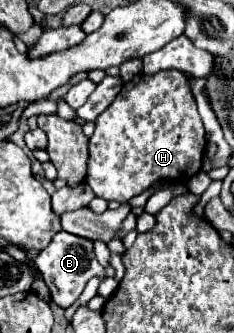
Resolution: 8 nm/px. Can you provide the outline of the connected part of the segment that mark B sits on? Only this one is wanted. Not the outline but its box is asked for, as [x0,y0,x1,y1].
[33,230,105,308]

